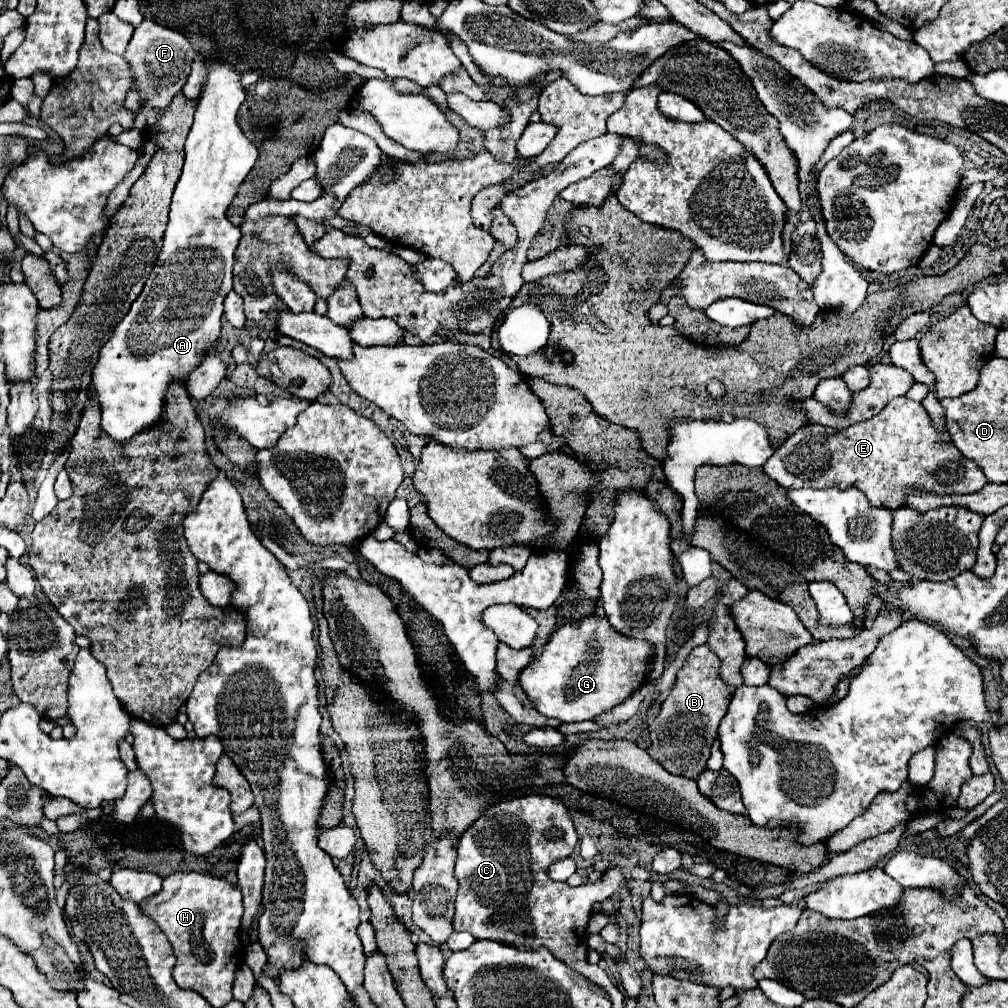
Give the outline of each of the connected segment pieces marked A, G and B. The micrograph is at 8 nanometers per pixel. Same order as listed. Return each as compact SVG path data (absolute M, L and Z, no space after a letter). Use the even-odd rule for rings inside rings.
M208 63L208 71L210 73L194 113L194 125L186 139L184 169L172 195L170 221L164 233L164 247L142 293L132 303L130 313L118 323L108 343L100 349L98 361L92 369L92 389L88 391L88 395L100 403L102 431L118 443L132 439L136 433L162 425L164 411L168 407L166 395L170 385L174 381L186 385L188 375L196 367L200 367L204 355L214 347L220 335L222 303L224 297L232 291L234 249L242 233L236 225L228 221L226 211L232 199L236 197L240 183L254 167L258 151L236 123L238 107L246 97L244 87L240 85L240 75L234 73L232 65L220 63Z
M588 615L580 621L566 621L548 637L542 653L532 659L532 663L520 673L520 685L532 701L534 709L550 719L560 719L562 723L580 723L594 719L618 703L634 695L648 677L648 665L652 659L654 645L646 639L636 639L616 631L606 615Z
M708 645L692 649L684 667L678 671L674 689L660 705L658 717L650 723L652 755L668 773L696 779L706 769L712 741L718 735L718 723L730 703L730 693L730 687L720 679L720 659L716 653Z

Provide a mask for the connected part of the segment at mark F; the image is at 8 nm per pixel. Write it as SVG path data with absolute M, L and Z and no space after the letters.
M142 21L134 35L132 41L124 53L124 59L132 65L138 85L136 89L142 93L142 97L148 101L148 105L142 109L140 115L136 115L134 129L146 131L156 123L156 115L168 107L172 97L182 91L186 77L190 73L190 65L196 59L196 51L192 49L190 41L186 37L178 37L174 29L164 29L162 25L154 21Z

